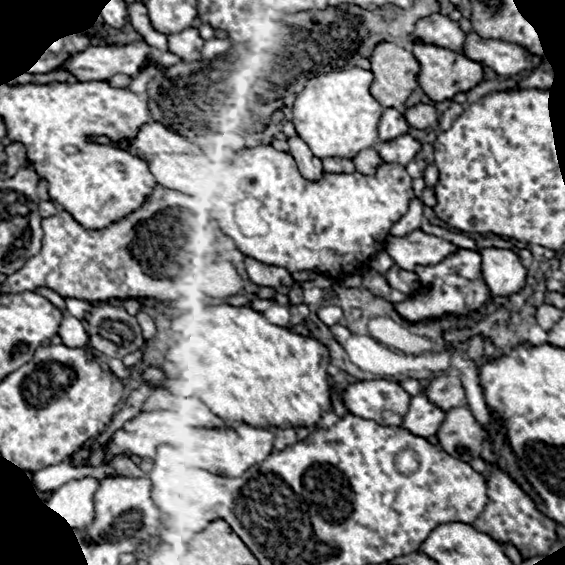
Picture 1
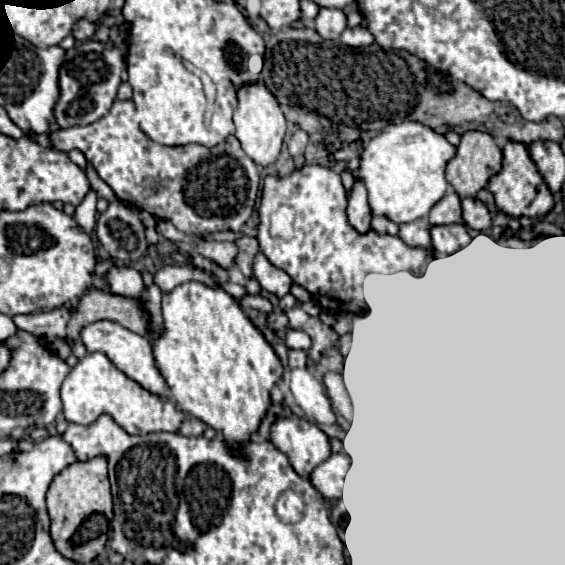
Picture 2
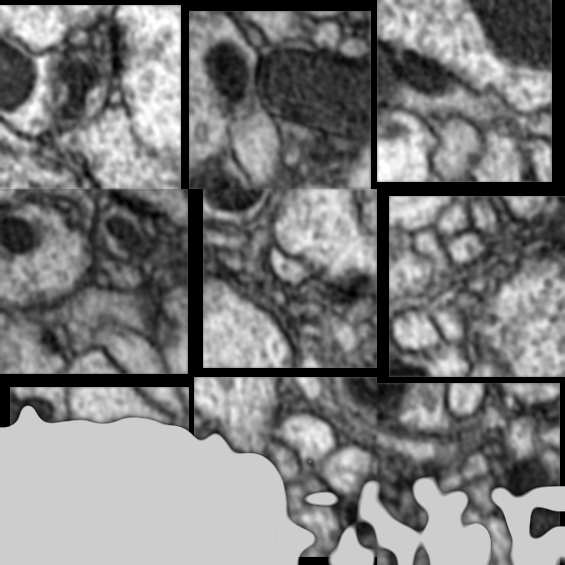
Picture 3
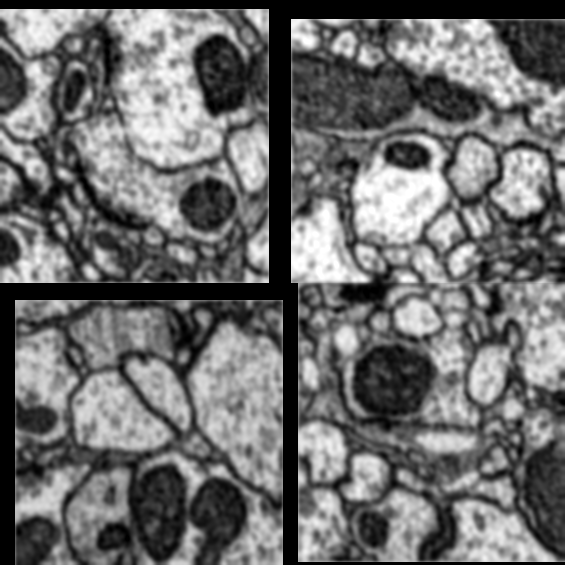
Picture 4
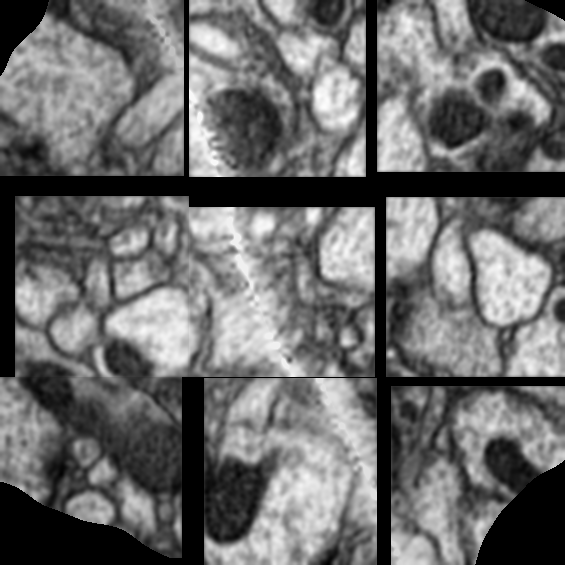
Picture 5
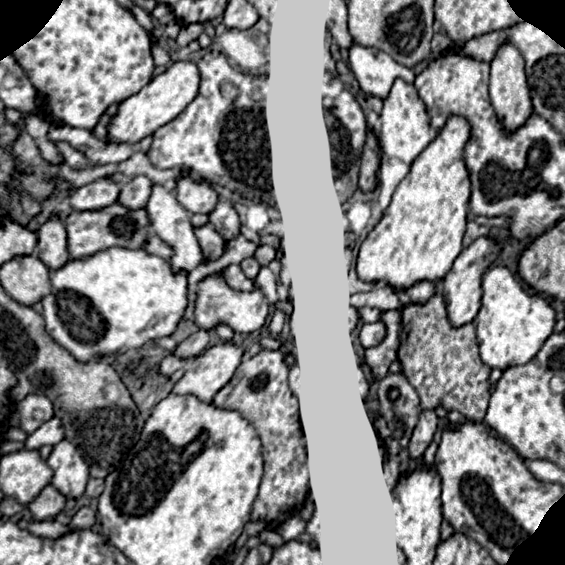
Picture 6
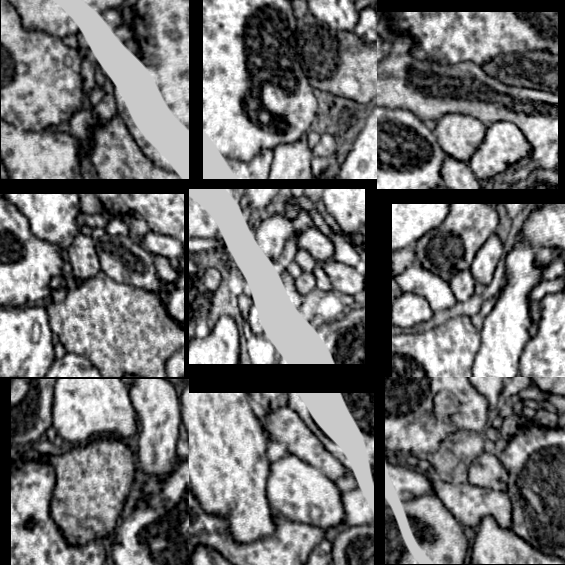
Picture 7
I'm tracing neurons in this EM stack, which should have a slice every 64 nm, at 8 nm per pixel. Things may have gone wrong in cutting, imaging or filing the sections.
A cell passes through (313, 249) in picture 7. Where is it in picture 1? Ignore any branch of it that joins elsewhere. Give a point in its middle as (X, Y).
(263, 274)

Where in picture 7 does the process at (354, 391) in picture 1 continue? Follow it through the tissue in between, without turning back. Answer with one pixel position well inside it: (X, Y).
(299, 493)

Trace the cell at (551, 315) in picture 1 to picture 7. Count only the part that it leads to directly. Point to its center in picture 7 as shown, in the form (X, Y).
(487, 472)

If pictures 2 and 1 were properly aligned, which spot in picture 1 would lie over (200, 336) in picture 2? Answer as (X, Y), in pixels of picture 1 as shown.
(240, 361)

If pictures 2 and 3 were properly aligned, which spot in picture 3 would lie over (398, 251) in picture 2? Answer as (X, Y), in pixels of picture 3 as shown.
(410, 259)

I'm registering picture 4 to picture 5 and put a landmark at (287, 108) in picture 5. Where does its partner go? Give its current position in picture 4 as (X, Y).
(360, 423)

